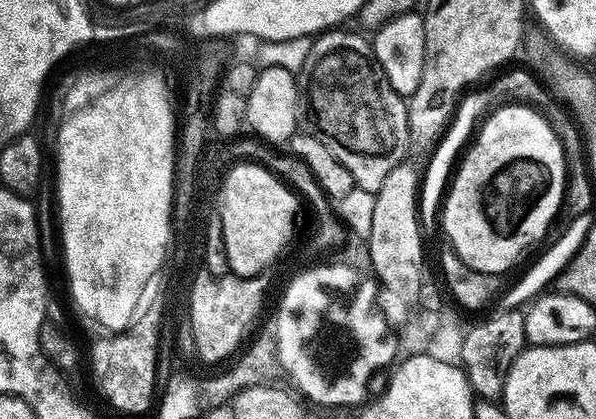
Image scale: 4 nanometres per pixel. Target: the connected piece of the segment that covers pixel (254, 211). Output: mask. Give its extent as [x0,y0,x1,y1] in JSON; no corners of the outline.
[220,161,300,277]

